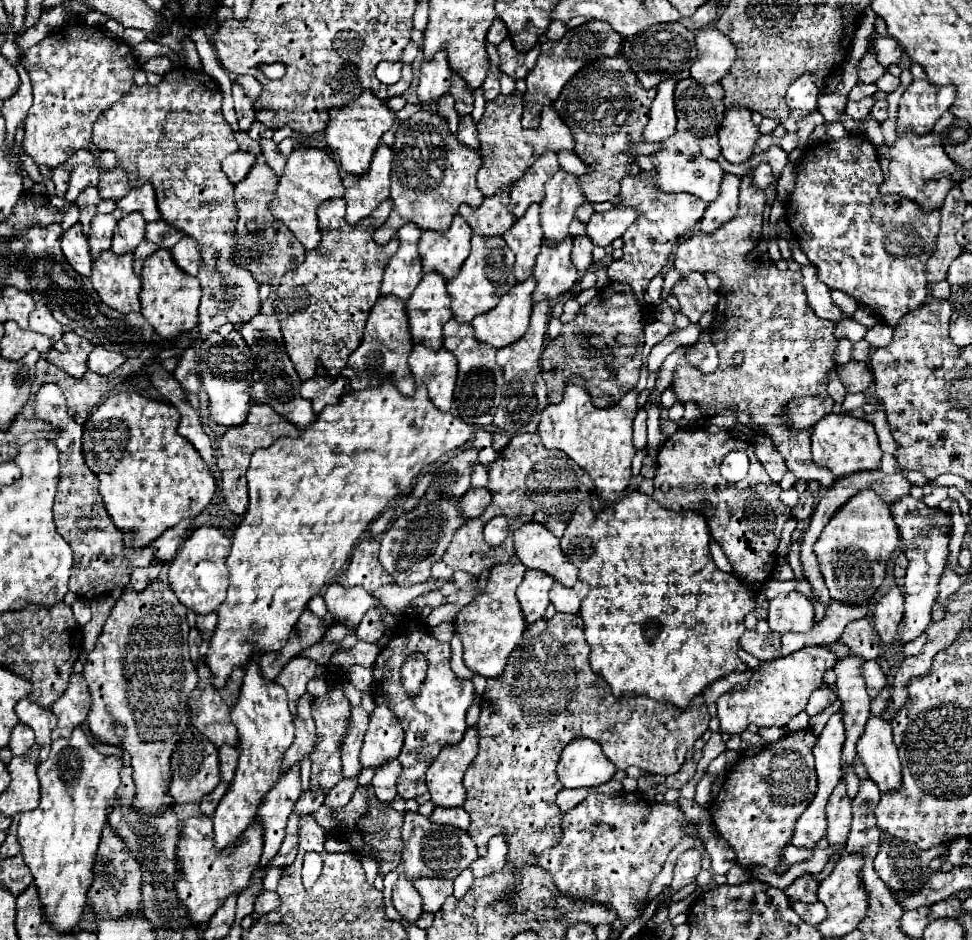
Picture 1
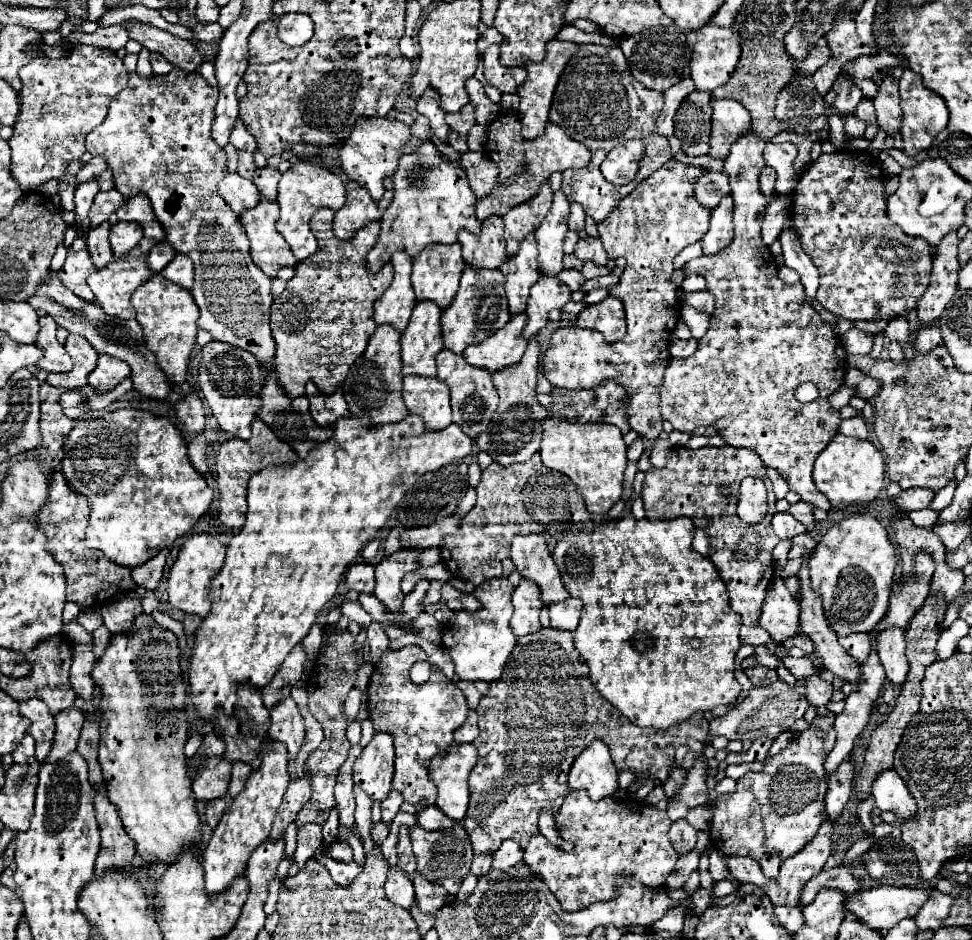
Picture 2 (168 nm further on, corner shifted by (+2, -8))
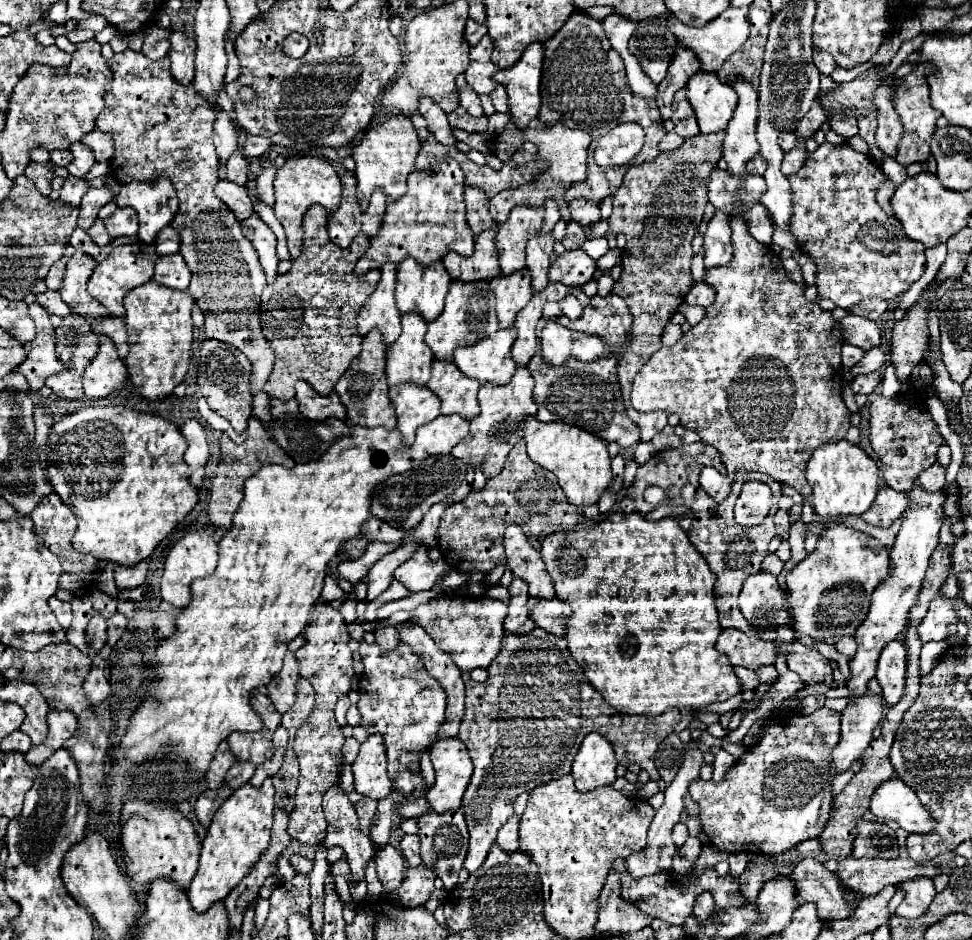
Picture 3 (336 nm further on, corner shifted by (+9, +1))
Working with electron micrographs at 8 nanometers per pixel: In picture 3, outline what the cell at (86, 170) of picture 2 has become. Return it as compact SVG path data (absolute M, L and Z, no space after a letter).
M93 130L83 136L81 144L89 146L95 154L97 162L109 162L113 156L113 138L109 134L103 134L99 130Z

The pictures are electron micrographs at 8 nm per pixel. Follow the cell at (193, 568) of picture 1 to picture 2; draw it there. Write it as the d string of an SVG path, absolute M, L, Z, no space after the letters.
M192 535L182 545L178 559L174 561L170 575L168 575L168 603L184 613L206 617L208 609L212 607L212 597L208 595L208 585L212 577L222 569L226 557L226 547L212 535Z

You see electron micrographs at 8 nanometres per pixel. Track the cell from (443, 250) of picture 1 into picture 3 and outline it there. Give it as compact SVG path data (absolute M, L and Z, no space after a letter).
M405 258L397 264L397 306L401 312L417 312L431 322L441 314L449 284L449 272L445 272L441 260L423 266L413 258Z

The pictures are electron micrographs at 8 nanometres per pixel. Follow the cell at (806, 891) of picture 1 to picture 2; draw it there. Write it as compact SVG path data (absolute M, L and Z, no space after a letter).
M838 865L834 869L822 869L820 875L812 877L812 881L808 881L808 887L804 887L802 905L808 905L822 889L836 889L836 891L844 891L844 893L856 893L856 891L864 889L864 881L854 877L852 871L844 865Z

